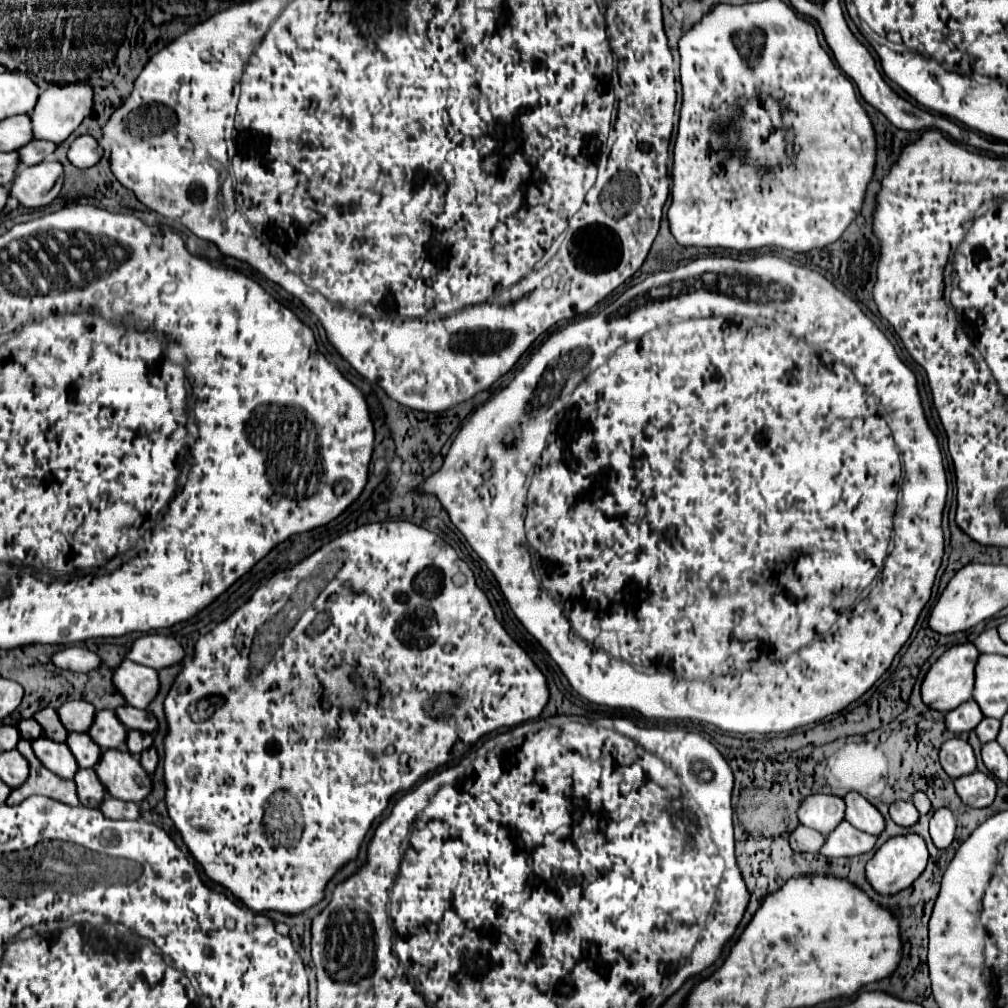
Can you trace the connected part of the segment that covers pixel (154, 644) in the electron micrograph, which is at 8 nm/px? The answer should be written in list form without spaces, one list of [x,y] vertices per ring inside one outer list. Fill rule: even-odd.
[[[148,633],[138,637],[132,643],[132,649],[126,653],[126,659],[132,659],[134,663],[152,667],[152,669],[162,669],[172,663],[182,661],[184,649],[180,643],[170,637],[170,635],[160,635],[160,633]]]

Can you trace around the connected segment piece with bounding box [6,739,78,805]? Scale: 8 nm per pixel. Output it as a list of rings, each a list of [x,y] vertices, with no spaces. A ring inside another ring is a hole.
[[[20,739],[18,745],[16,745],[16,749],[28,759],[28,763],[30,763],[30,775],[28,775],[28,779],[18,789],[12,789],[10,797],[6,799],[6,805],[18,805],[26,797],[32,797],[32,795],[44,795],[44,797],[56,799],[56,801],[66,803],[66,805],[78,805],[76,783],[68,781],[68,779],[62,779],[62,777],[54,775],[52,771],[48,771],[36,759],[30,741]]]

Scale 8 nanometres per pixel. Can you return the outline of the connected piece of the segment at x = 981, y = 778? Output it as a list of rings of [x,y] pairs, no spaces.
[[[980,771],[954,779],[956,793],[970,807],[988,807],[996,797],[996,783]]]

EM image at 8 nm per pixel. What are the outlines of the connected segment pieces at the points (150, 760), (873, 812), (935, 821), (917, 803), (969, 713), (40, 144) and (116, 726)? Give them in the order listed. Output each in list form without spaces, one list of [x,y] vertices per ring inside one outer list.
[[[154,747],[146,749],[146,751],[140,755],[140,765],[142,765],[142,769],[144,769],[146,773],[154,773],[154,769],[156,769],[156,765],[158,765],[158,753],[156,753]]]
[[[850,791],[844,797],[844,803],[846,803],[846,821],[850,825],[870,835],[880,835],[884,831],[884,817],[860,793]]]
[[[936,809],[930,819],[930,837],[938,849],[950,847],[956,833],[956,821],[950,809]]]
[[[916,791],[916,793],[912,795],[912,803],[914,803],[914,807],[916,807],[922,815],[926,815],[926,813],[930,811],[930,799],[928,799],[922,791]]]
[[[966,701],[962,705],[958,705],[956,709],[948,711],[944,715],[944,723],[946,729],[952,733],[964,733],[964,731],[972,731],[980,721],[982,721],[982,711],[978,709],[976,701]]]
[[[30,141],[30,143],[26,143],[18,151],[20,163],[22,165],[38,165],[38,163],[50,159],[54,149],[56,149],[56,143],[50,143],[50,141]]]
[[[98,711],[94,717],[94,725],[88,729],[92,741],[96,741],[102,749],[120,749],[124,747],[128,729],[118,721],[114,711]]]

